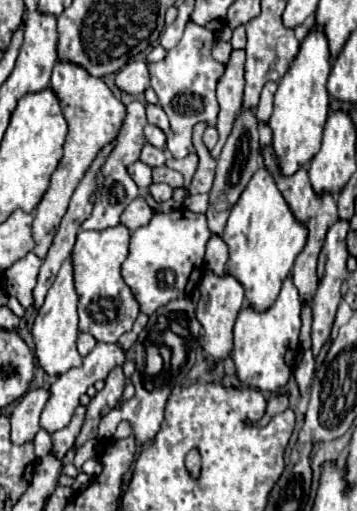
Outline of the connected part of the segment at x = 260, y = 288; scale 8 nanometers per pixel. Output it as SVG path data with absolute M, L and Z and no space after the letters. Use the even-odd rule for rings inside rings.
M261 166L233 206L223 230L223 240L229 246L229 274L243 286L245 302L255 312L265 312L277 300L285 278L291 274L293 262L307 240L307 228L293 218L273 176Z

